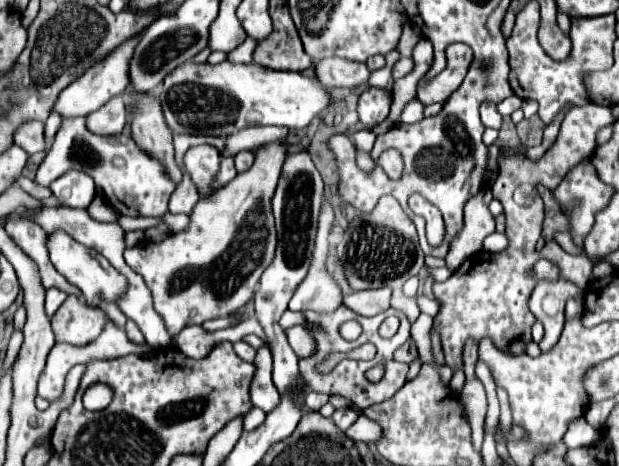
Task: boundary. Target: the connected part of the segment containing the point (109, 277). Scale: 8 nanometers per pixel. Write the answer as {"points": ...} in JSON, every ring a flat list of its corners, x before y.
{"points":[[55,230,53,234,47,234,47,250,51,252,49,258,51,258,53,266,57,268,57,272,63,274,73,286,77,286,83,292,85,302,89,306,99,306,101,300,117,302,119,296,125,292,125,288,127,288,125,276,121,276,105,258,101,258,99,252,77,244,77,240,73,240,63,230]]}

